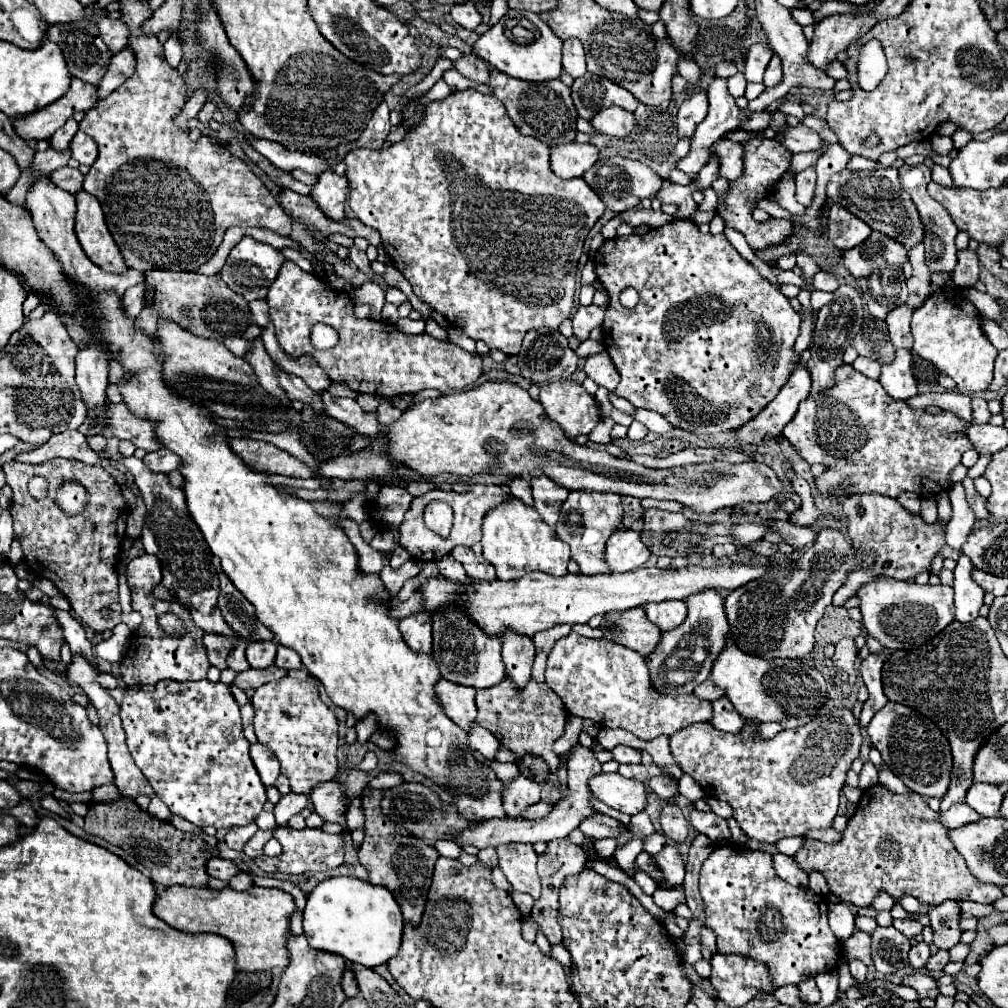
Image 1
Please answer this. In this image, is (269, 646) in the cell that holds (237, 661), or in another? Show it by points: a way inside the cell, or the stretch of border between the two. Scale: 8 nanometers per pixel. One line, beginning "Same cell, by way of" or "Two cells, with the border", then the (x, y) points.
Two cells, with the border (248, 642), (246, 655), (247, 661), (249, 661), (249, 665), (251, 665), (251, 668)

